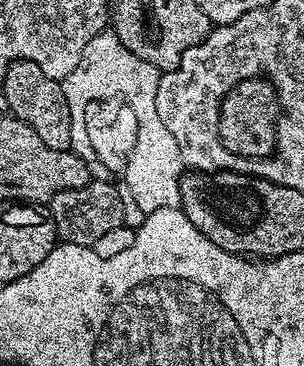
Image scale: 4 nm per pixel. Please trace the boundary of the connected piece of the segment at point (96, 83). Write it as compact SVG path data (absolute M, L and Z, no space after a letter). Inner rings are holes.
M103 31L84 47L84 55L80 55L80 63L62 82L64 99L68 99L68 111L75 123L83 120L83 114L94 100L121 98L134 109L138 120L138 138L134 154L134 173L124 173L124 189L129 200L145 215L157 209L172 209L181 202L180 187L184 175L184 166L180 147L176 147L176 139L166 137L168 127L162 129L158 125L160 115L156 115L156 87L160 71L152 67L152 63L144 63L113 31Z

